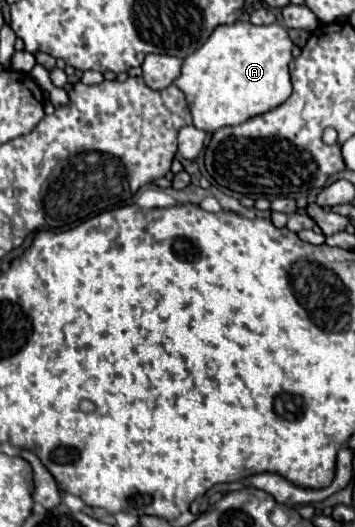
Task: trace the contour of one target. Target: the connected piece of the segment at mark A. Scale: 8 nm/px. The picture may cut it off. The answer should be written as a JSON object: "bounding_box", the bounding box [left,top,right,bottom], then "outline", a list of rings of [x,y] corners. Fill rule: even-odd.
{"bounding_box":[174,21,294,133],"outline":[[[238,21],[234,25],[216,27],[210,39],[184,59],[182,73],[174,81],[174,85],[180,87],[182,93],[186,95],[190,113],[194,117],[194,127],[206,133],[214,133],[220,127],[240,125],[250,117],[262,115],[282,105],[292,93],[292,83],[288,73],[288,65],[292,61],[292,47],[294,43],[290,41],[288,31],[280,23],[258,27],[258,25],[252,25],[250,21]]]}

